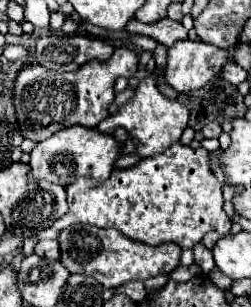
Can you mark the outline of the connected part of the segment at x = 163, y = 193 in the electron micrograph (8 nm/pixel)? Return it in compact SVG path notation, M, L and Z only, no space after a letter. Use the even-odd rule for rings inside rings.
M176 142L154 158L142 158L132 168L114 168L106 182L76 178L70 186L66 186L66 192L70 212L48 230L54 238L62 232L62 228L82 222L98 228L116 228L124 236L150 246L176 242L182 248L192 248L206 232L216 230L220 234L228 234L232 226L232 220L222 208L222 186L210 172L208 152L202 146L194 150Z

